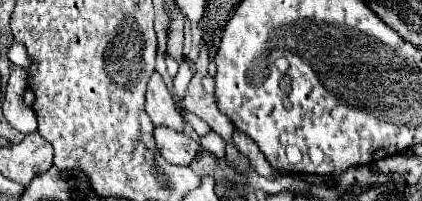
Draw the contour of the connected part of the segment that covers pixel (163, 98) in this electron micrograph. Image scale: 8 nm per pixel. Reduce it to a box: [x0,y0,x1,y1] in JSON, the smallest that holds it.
[145,73,185,131]

